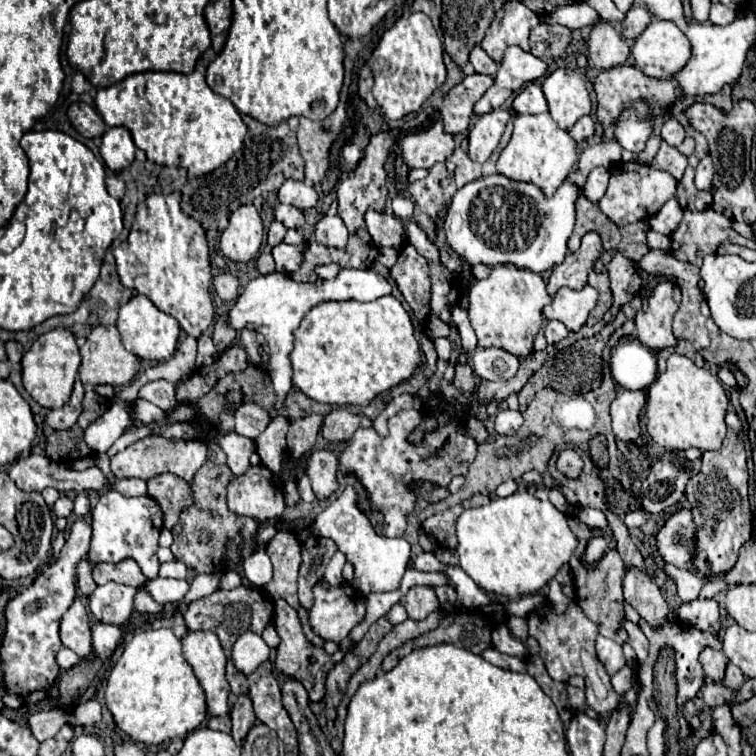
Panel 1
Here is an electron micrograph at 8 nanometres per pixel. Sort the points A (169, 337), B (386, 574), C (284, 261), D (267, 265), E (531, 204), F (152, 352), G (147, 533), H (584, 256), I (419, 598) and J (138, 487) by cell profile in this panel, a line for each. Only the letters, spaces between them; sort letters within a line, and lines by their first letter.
A F
B
C
D
E
G
H
I
J

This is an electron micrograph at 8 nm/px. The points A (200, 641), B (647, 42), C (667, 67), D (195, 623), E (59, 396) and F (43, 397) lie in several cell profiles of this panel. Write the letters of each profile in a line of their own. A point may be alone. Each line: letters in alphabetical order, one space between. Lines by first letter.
A
B C
D
E F

